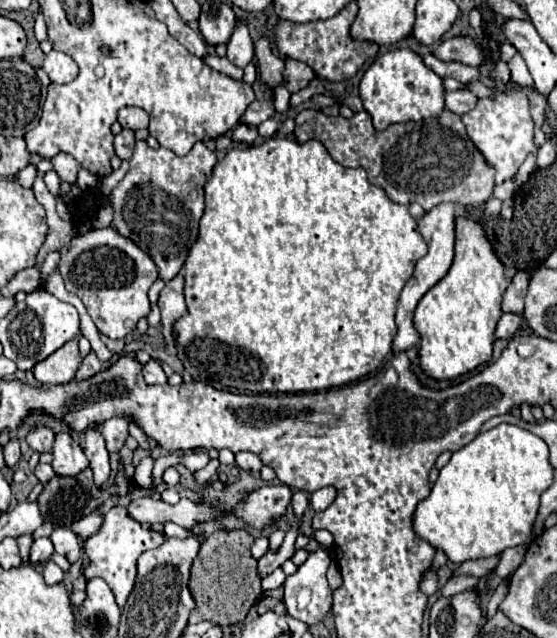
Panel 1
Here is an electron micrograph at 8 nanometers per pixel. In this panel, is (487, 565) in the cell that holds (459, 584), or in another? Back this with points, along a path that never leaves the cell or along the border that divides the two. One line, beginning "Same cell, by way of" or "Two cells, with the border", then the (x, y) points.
Two cells, with the border (451, 578), (458, 577), (461, 575), (475, 576), (480, 578)

